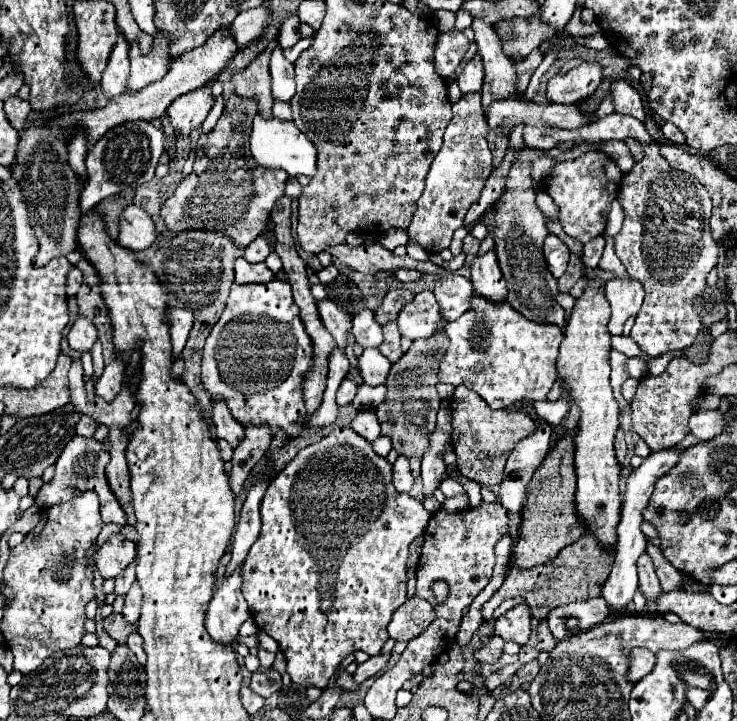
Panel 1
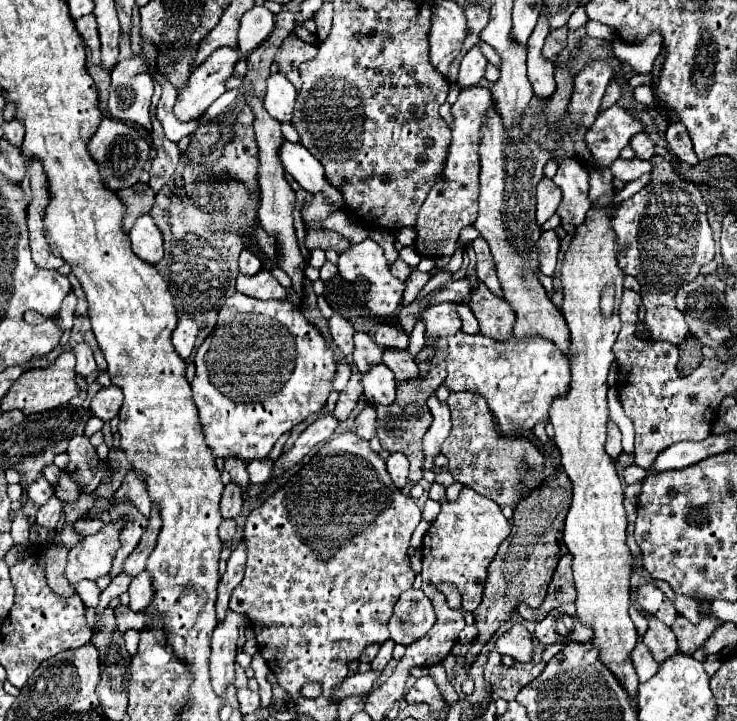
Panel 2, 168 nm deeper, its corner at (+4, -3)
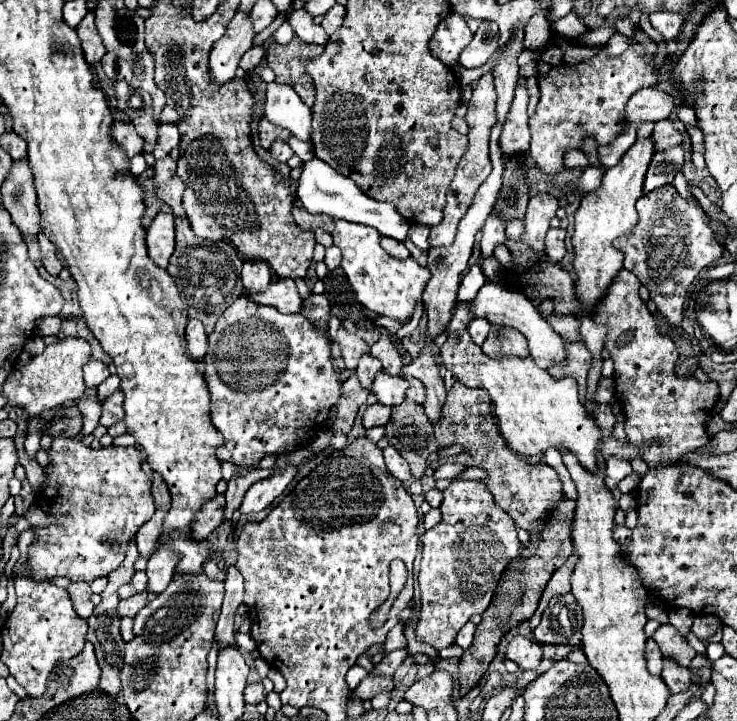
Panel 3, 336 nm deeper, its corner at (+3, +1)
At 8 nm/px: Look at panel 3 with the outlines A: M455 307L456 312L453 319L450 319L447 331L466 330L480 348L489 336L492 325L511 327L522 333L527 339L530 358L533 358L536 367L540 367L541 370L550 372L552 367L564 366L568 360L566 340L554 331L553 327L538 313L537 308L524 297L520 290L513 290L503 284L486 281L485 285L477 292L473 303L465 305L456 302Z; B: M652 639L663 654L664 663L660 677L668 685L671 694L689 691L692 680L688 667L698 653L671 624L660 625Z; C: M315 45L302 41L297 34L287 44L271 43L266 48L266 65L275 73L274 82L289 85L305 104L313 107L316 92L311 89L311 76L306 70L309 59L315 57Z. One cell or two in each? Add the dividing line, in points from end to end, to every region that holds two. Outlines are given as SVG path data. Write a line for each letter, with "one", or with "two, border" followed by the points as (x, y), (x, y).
A: two, border (493, 324), (485, 318), (474, 318), (468, 324), (466, 330)
B: two, border (664, 659), (670, 658), (680, 666), (687, 668)
C: one

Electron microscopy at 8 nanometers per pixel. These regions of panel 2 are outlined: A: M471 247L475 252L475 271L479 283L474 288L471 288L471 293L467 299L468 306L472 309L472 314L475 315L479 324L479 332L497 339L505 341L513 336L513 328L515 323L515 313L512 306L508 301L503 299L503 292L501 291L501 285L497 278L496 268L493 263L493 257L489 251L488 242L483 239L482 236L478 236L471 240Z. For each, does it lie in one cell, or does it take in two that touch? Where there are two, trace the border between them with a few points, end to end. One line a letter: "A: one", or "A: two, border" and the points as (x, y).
A: two, border (479, 282), (482, 282), (490, 290), (502, 296)

